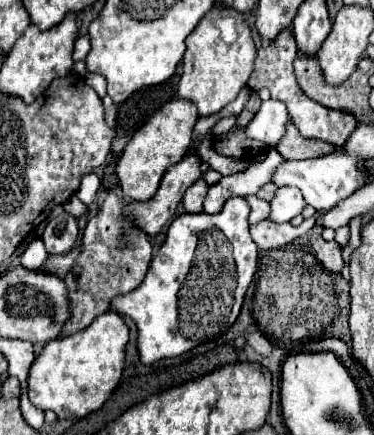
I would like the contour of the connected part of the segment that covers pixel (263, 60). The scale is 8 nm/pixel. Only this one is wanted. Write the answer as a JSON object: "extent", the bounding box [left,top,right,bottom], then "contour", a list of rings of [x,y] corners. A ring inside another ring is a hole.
{"extent":[248,28,356,146],"contour":[[[286,28],[278,34],[278,38],[274,38],[266,48],[260,48],[258,50],[258,58],[256,58],[256,64],[254,64],[254,72],[248,80],[248,86],[252,90],[260,90],[260,88],[268,88],[272,98],[276,100],[282,100],[286,106],[288,106],[288,114],[294,122],[294,126],[302,132],[304,138],[318,138],[318,140],[324,140],[324,142],[330,142],[332,146],[342,146],[342,142],[346,142],[348,134],[356,128],[356,118],[352,112],[344,112],[344,110],[334,110],[334,108],[326,108],[322,104],[318,104],[316,100],[310,100],[302,88],[298,86],[296,82],[296,76],[294,76],[294,68],[292,68],[292,62],[294,62],[294,54],[296,54],[296,42],[294,42],[294,36],[292,36],[292,30]]]}

